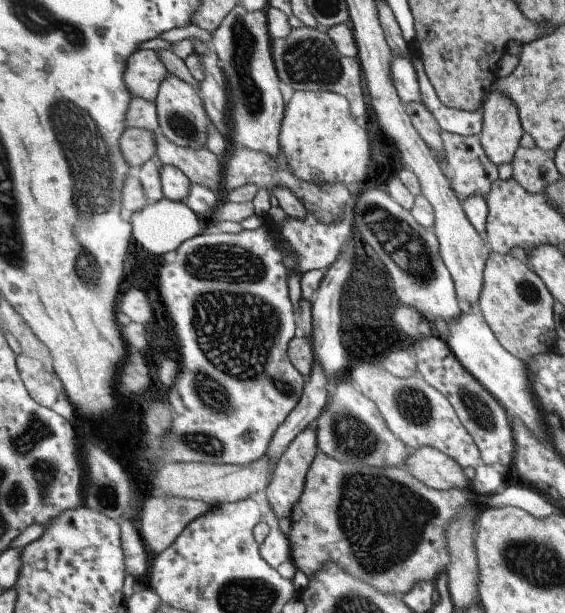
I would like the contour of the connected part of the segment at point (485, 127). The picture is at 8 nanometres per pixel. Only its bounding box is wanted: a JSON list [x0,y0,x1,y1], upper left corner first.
[478,90,523,166]

